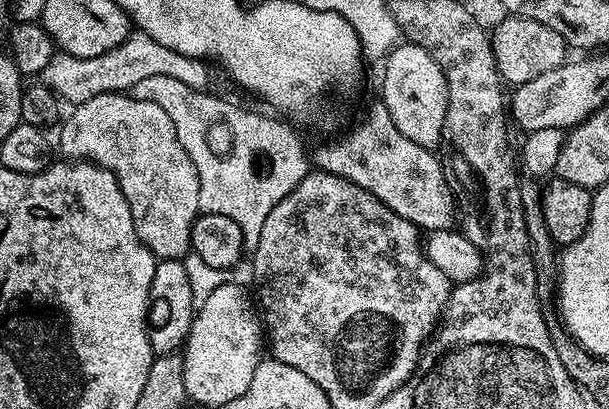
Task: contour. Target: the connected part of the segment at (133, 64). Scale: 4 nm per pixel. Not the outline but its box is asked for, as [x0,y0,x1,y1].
[39,30,205,106]

